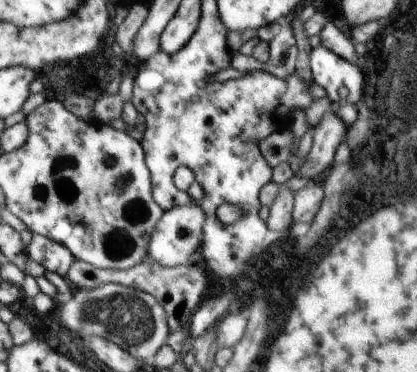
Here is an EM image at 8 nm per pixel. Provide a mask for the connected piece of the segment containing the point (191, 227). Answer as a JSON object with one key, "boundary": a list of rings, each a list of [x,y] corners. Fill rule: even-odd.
{"boundary":[[[191,201],[189,204],[174,206],[162,216],[157,224],[154,234],[150,238],[149,257],[166,267],[186,265],[189,256],[199,248],[203,236],[203,224],[206,224],[206,211],[201,210],[199,202]]]}

